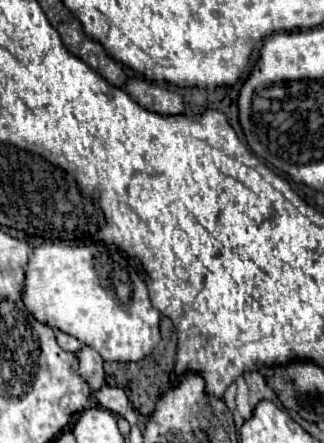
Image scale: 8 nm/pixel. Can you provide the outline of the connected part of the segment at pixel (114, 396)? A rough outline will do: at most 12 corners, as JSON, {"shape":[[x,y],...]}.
{"shape":[[104,385],[94,397],[104,409],[124,415],[130,407],[120,387]]}

